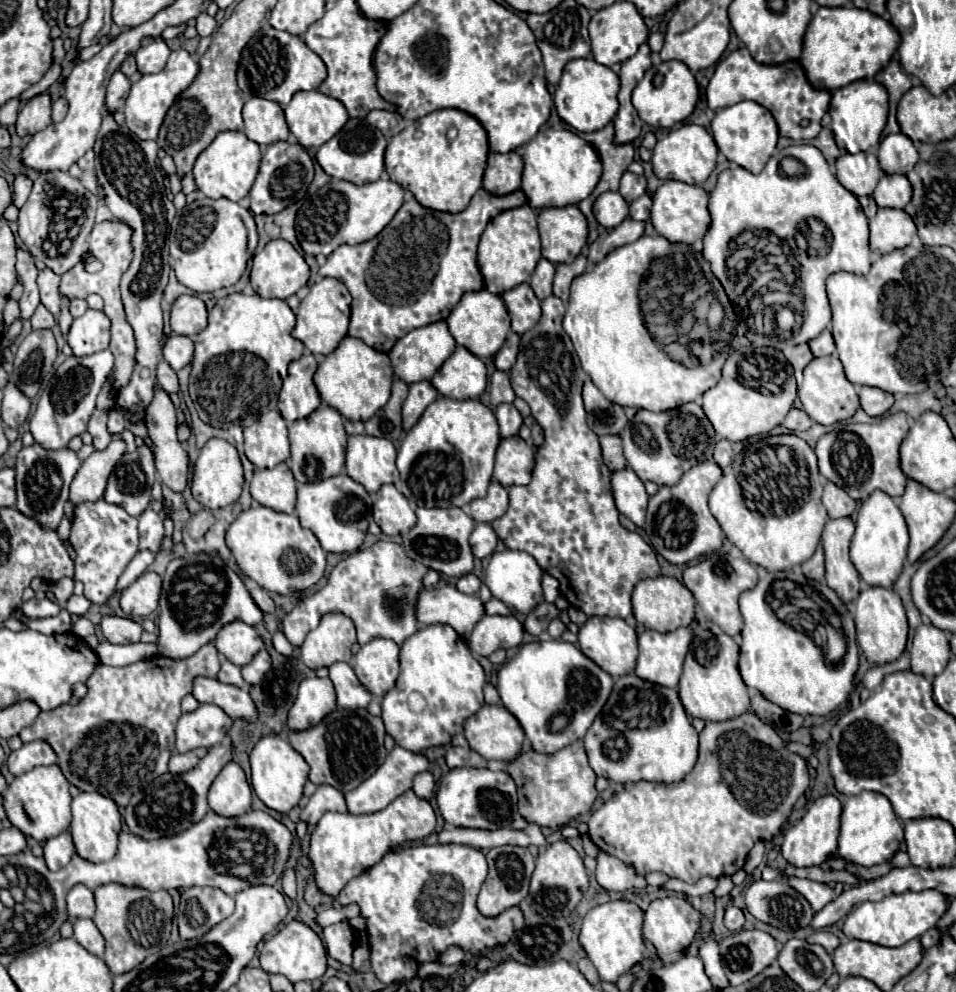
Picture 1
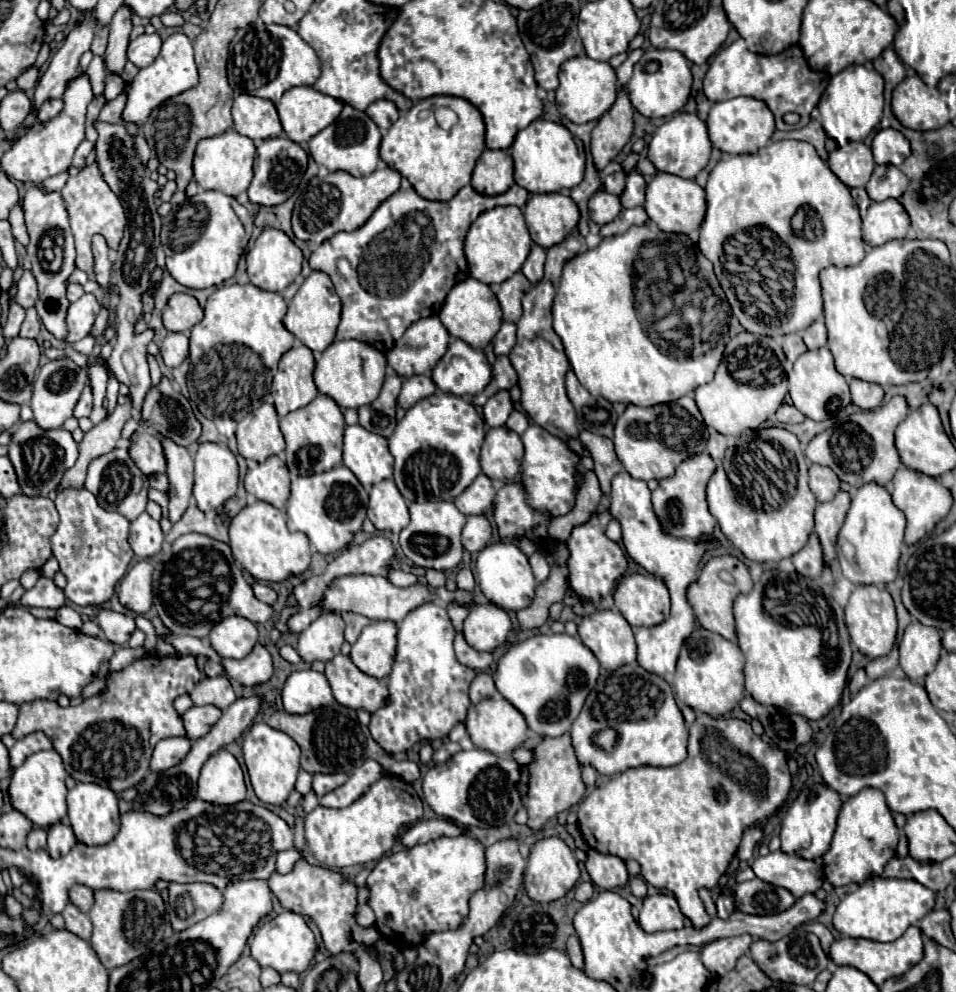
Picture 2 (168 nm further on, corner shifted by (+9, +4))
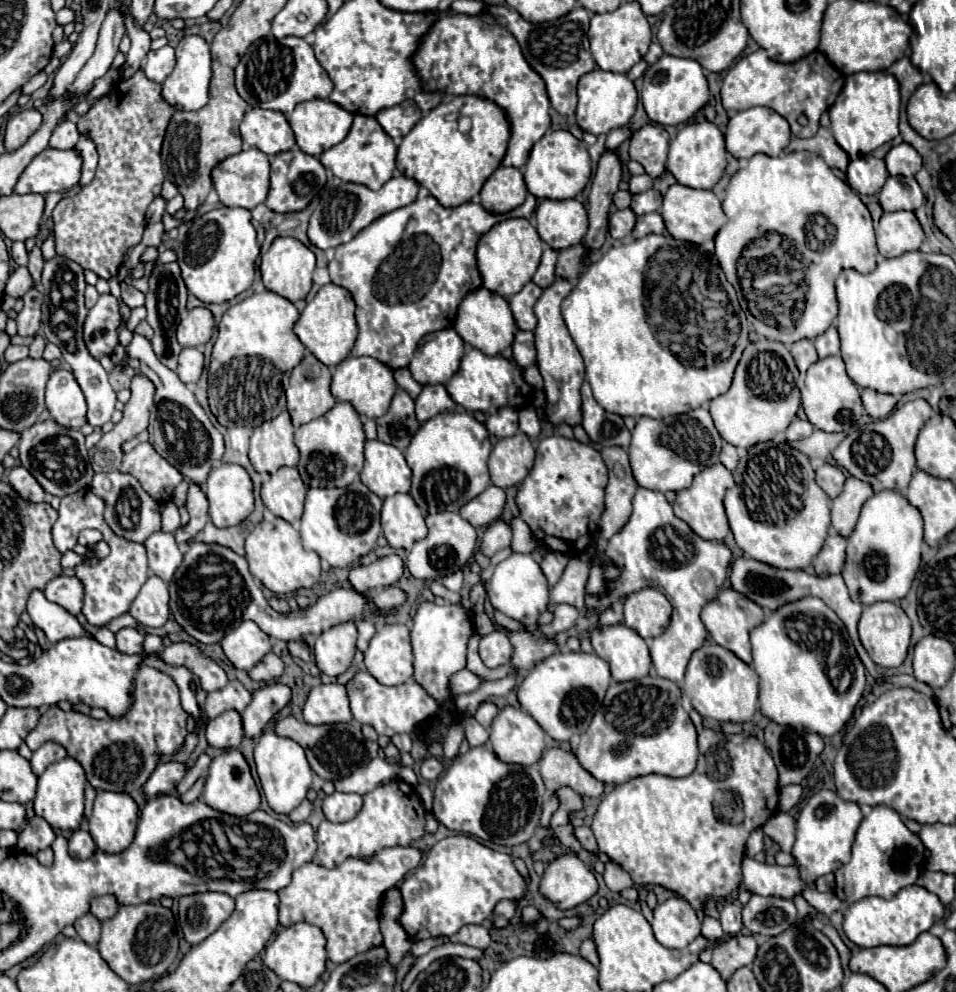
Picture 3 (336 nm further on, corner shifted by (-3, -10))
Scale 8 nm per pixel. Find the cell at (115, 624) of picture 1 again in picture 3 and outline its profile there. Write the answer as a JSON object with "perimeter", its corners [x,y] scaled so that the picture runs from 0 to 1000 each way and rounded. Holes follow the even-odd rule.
{"perimeter":[[[127,633],[122,639],[122,655],[129,659],[147,659],[150,657],[150,639],[141,633]]]}

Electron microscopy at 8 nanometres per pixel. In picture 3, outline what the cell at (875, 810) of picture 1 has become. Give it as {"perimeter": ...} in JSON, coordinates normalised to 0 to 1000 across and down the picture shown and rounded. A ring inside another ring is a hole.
{"perimeter":[[[913,813],[911,821],[899,831],[890,867],[873,879],[876,901],[886,909],[896,909],[907,903],[930,905],[947,893],[957,891],[965,877],[968,853],[942,827],[942,823],[928,813]]]}

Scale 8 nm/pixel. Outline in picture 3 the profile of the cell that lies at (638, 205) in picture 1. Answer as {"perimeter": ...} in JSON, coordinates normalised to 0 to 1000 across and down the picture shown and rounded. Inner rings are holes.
{"perimeter":[[[681,190],[681,192],[673,194],[673,196],[664,196],[664,198],[662,198],[660,212],[662,212],[666,218],[671,218],[671,216],[687,214],[689,208],[691,208],[691,196],[689,196],[685,190]]]}

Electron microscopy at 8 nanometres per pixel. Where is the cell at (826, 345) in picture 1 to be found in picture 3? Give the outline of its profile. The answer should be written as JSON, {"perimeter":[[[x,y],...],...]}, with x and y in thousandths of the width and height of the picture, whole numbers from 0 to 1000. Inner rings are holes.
{"perimeter":[[[869,329],[863,337],[853,341],[853,351],[857,355],[857,361],[865,361],[865,359],[876,359],[878,357],[878,339],[876,339],[876,331]]]}

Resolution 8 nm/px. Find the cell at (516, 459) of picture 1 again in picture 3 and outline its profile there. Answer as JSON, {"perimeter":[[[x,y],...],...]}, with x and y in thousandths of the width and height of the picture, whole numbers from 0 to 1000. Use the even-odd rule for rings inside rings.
{"perimeter":[[[547,435],[522,444],[512,460],[514,486],[522,492],[535,492],[545,488],[558,472],[558,464],[560,454]]]}

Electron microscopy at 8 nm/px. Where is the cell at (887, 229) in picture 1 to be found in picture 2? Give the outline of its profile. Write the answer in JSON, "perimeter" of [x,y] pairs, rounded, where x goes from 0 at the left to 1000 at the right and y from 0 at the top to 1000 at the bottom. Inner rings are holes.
{"perimeter":[[[940,202],[911,204],[903,220],[903,242],[911,248],[922,248],[936,240],[947,240],[951,232],[951,216]]]}

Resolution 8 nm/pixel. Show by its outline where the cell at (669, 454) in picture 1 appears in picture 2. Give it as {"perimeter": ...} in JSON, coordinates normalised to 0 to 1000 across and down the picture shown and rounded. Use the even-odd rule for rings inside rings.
{"perimeter":[[[714,399],[702,407],[687,407],[681,411],[658,407],[645,421],[641,446],[652,472],[662,482],[677,486],[681,482],[700,482],[714,464],[737,454],[740,442],[742,435],[727,403]]]}

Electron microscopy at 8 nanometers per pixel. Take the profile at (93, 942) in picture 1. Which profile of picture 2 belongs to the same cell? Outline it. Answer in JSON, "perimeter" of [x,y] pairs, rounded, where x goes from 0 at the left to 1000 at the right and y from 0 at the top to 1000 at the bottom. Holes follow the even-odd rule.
{"perimeter":[[[72,909],[64,921],[68,925],[68,935],[72,940],[81,942],[87,948],[93,948],[95,946],[95,929],[93,929],[93,923],[89,919],[85,919],[81,913],[76,913]]]}

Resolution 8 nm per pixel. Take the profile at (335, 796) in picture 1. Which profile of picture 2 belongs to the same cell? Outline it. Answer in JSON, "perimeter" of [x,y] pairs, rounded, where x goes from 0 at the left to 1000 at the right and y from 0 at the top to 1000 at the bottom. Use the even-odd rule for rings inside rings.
{"perimeter":[[[353,778],[353,780],[329,780],[327,782],[327,796],[332,798],[332,802],[336,804],[338,800],[355,794],[361,786],[365,784],[363,778]]]}

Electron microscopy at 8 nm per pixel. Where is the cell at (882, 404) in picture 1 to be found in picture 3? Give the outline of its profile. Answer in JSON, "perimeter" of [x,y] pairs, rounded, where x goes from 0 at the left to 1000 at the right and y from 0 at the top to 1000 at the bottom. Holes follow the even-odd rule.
{"perimeter":[[[903,393],[901,395],[901,401],[903,401],[903,411],[913,421],[926,421],[938,409],[938,401],[936,399],[922,397],[917,393]]]}

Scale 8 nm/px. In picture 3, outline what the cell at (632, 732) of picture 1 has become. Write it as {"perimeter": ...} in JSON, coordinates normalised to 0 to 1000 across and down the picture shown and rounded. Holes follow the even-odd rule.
{"perimeter":[[[675,681],[660,688],[641,688],[629,714],[622,718],[618,732],[608,742],[601,762],[618,782],[633,790],[654,790],[677,780],[694,780],[704,784],[721,782],[729,772],[729,738],[712,710],[712,696],[706,688],[689,681]]]}

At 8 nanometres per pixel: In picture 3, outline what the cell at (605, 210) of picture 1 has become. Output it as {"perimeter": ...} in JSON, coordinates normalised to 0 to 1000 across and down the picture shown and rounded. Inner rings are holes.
{"perimeter":[[[660,210],[645,212],[637,218],[637,236],[639,240],[656,240],[664,228],[664,216]]]}

